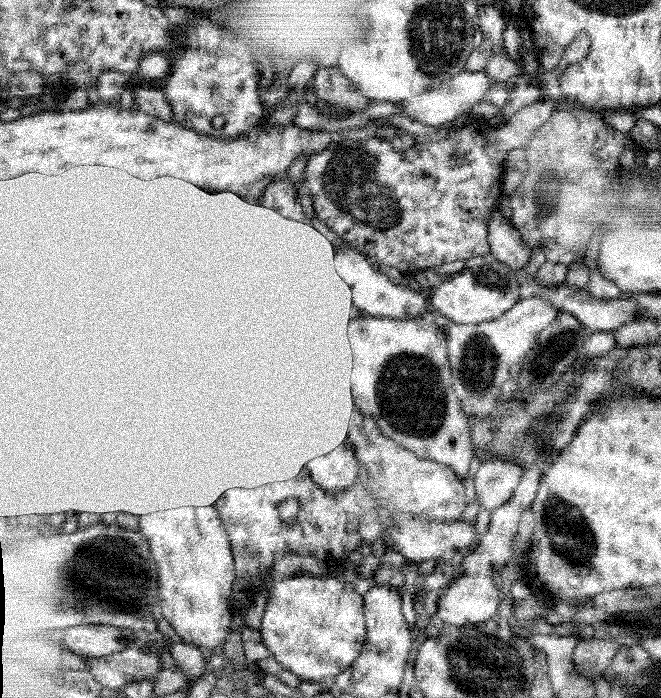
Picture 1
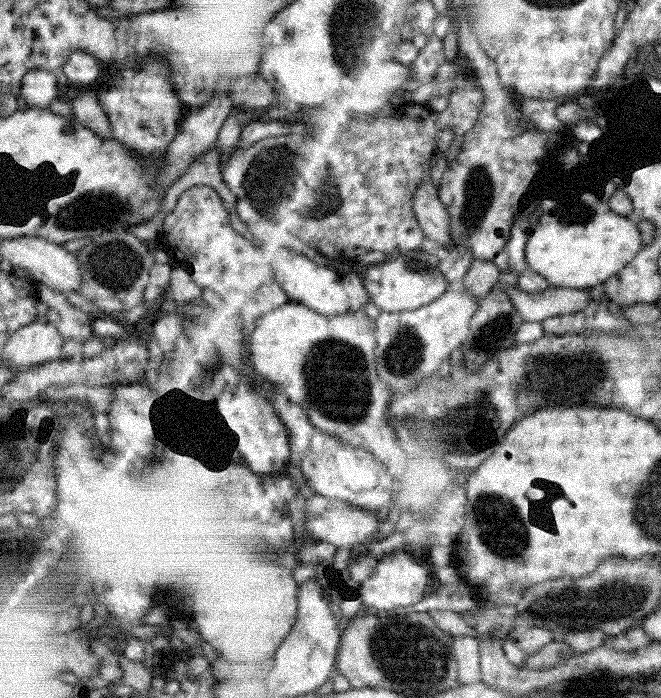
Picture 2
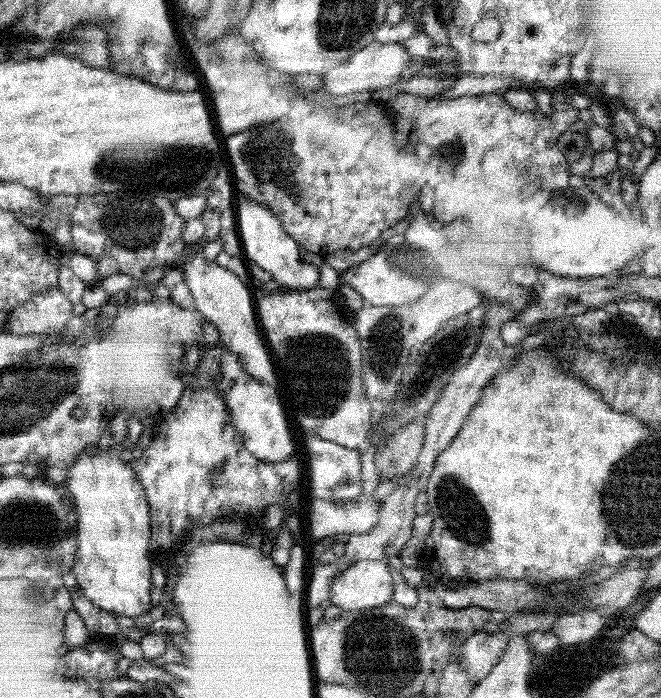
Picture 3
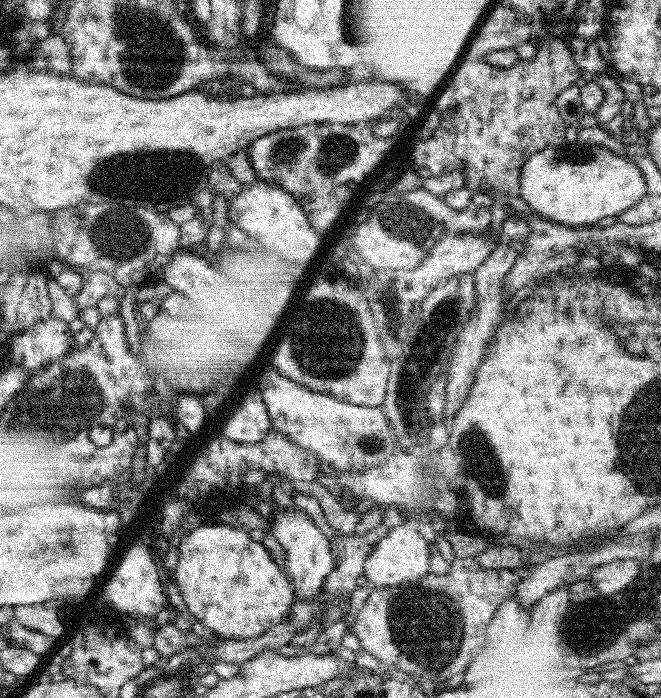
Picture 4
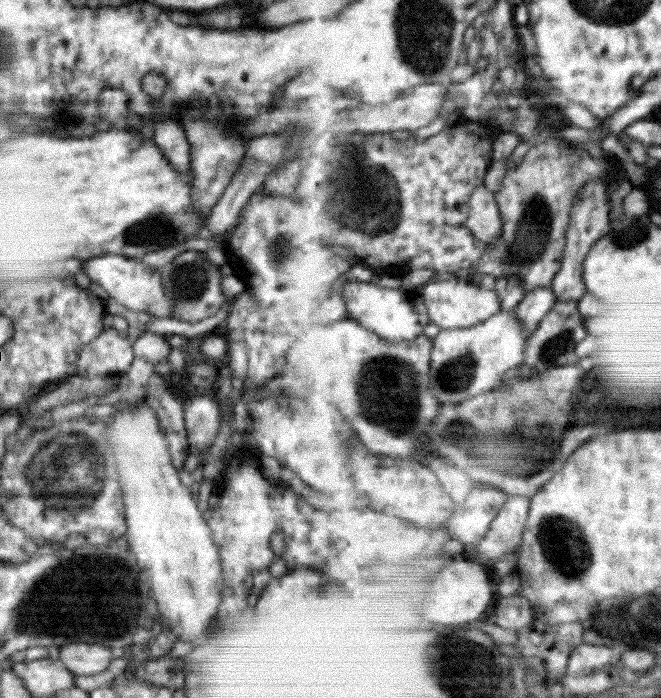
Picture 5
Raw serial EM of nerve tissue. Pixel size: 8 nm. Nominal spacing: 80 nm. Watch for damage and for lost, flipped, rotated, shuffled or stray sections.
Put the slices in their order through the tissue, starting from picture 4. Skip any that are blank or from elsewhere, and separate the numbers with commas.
4, 3, 1, 2, 5

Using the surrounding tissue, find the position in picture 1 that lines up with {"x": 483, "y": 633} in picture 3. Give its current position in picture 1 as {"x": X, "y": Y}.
{"x": 587, "y": 650}

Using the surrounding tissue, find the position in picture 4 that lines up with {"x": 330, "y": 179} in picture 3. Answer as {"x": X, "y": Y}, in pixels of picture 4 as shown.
{"x": 352, "y": 171}

